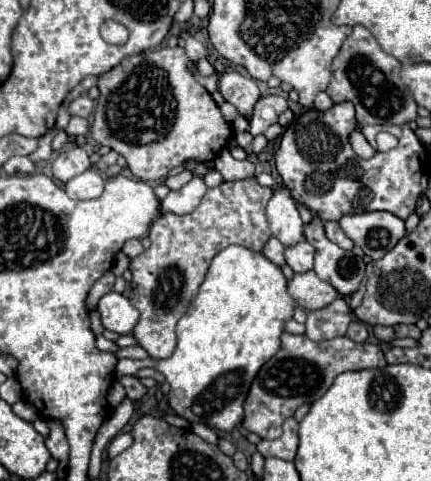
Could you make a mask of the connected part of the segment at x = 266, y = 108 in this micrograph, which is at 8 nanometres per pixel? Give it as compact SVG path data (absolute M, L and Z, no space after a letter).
M265 96L259 98L253 110L253 118L251 118L251 126L249 132L253 136L263 134L271 124L277 122L279 114L287 110L287 100L283 96Z

